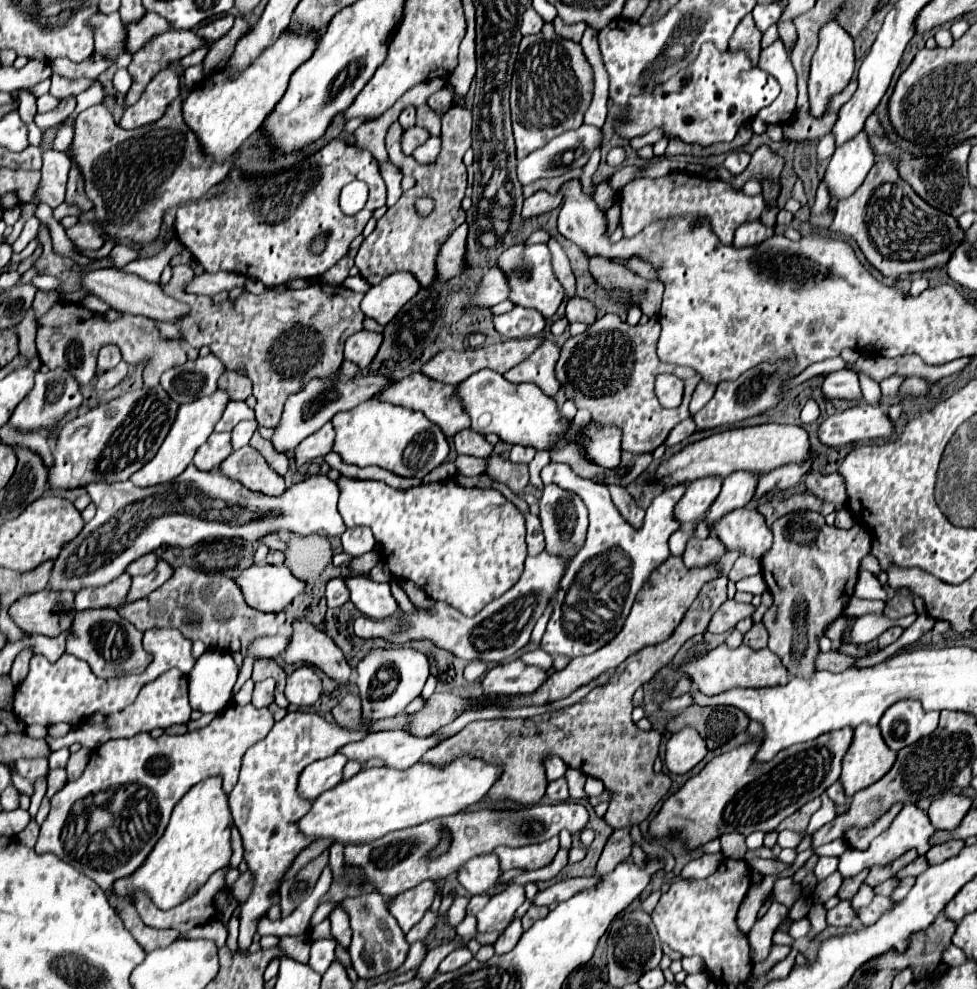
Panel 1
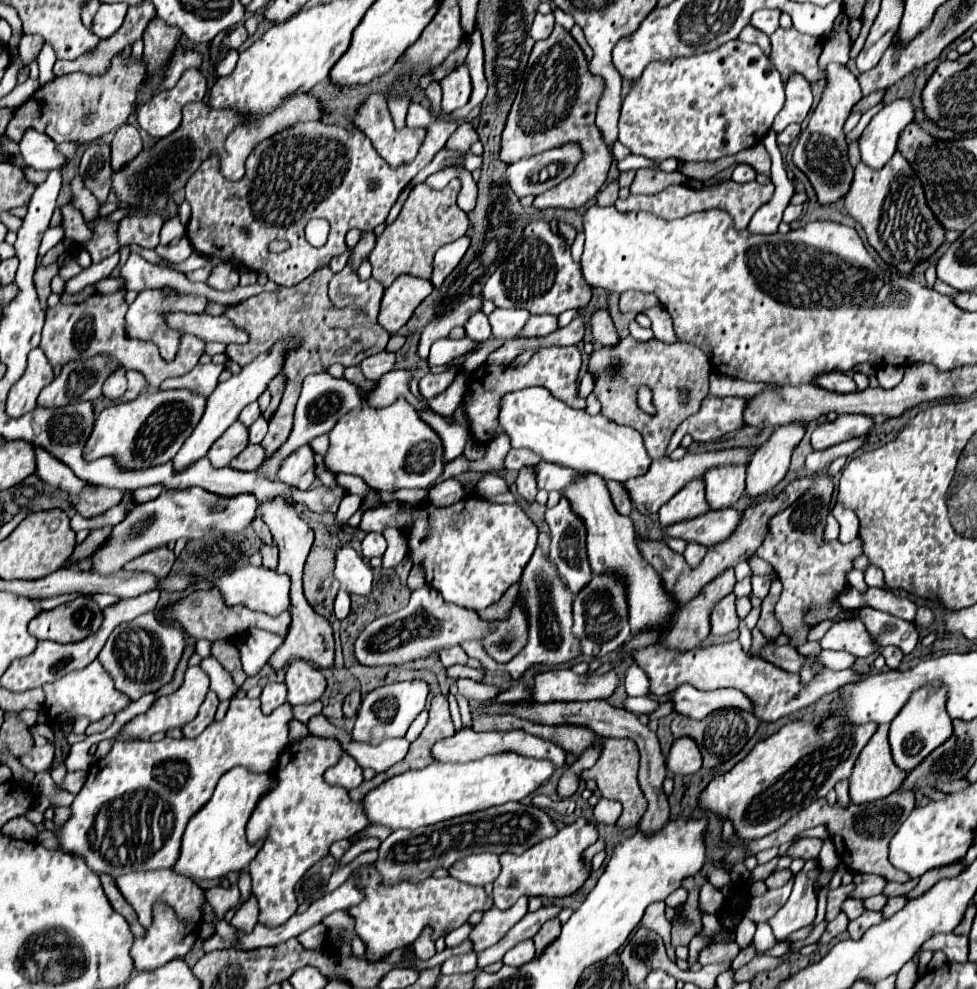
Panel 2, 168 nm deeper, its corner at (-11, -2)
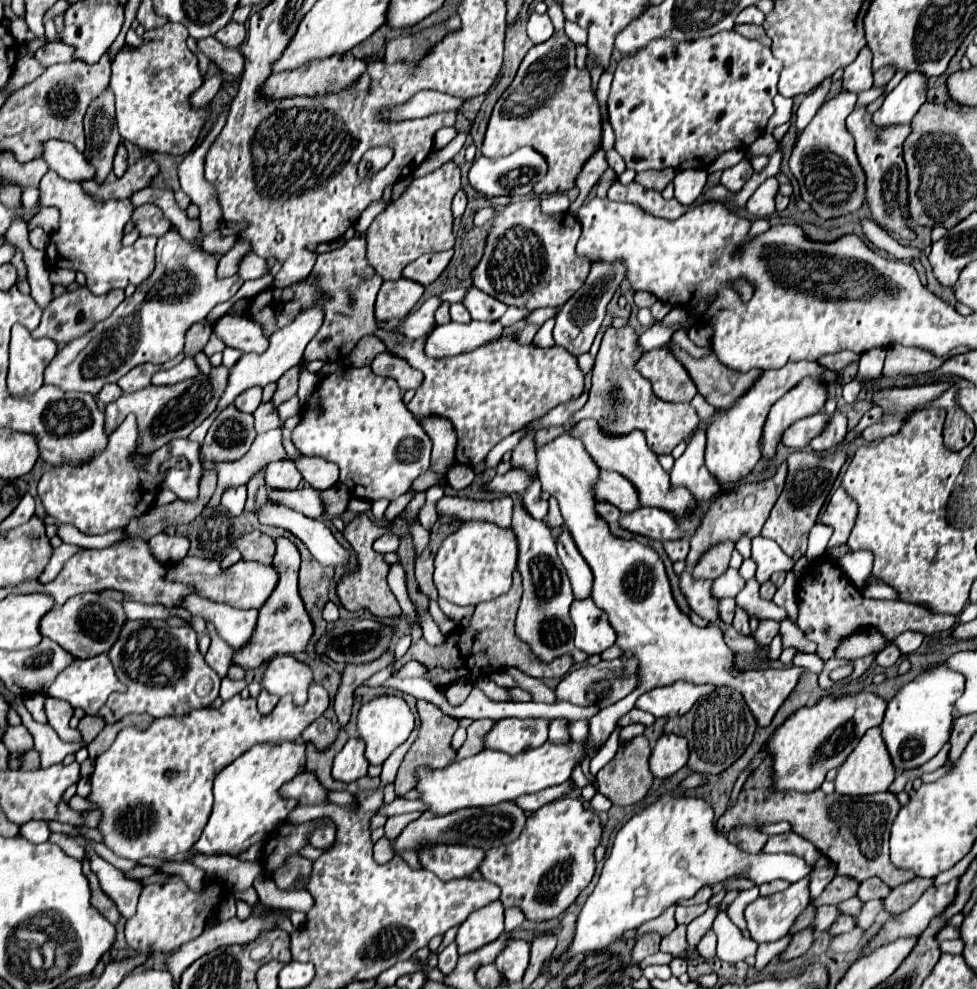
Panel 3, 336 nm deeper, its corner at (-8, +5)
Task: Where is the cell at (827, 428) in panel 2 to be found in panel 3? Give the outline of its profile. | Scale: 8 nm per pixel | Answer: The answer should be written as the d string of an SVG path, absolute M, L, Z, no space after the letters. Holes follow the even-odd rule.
M820 412L814 416L806 416L798 422L794 422L784 434L782 434L782 444L788 448L804 448L808 442L820 434L820 430L826 426L828 414Z

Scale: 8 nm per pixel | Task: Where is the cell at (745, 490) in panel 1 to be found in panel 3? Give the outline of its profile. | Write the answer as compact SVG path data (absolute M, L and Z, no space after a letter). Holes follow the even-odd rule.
M806 378L796 384L788 394L784 394L770 410L764 436L762 436L762 456L770 458L780 444L782 432L796 420L804 416L818 414L824 408L828 388L820 378Z

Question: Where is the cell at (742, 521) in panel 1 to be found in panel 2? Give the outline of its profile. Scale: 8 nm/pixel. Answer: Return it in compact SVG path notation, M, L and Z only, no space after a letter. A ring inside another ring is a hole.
M729 507L719 511L707 511L705 515L699 515L697 519L691 521L675 523L667 529L667 535L687 539L689 543L701 543L713 547L729 539L729 535L737 529L737 523L741 523L741 513Z

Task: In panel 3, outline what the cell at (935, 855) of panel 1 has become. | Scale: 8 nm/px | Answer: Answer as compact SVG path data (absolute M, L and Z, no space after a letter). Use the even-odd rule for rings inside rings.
M914 878L908 884L900 884L898 888L894 888L888 898L882 900L884 910L888 914L898 914L898 912L906 912L906 908L910 908L924 892L926 888L932 884L932 880L926 878Z

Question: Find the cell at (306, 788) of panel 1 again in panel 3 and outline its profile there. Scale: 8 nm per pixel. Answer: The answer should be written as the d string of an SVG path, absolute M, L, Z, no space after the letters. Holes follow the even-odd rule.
M348 738L344 748L334 756L332 776L340 782L354 782L368 774L368 760L364 756L364 744L360 738Z

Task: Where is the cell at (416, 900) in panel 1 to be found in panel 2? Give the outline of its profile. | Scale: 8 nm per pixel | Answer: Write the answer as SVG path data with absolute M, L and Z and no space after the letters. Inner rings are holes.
M425 931L425 935L421 935L421 939L417 939L417 943L413 945L415 953L419 959L427 961L435 955L435 941L433 941L433 935L429 935L429 931Z

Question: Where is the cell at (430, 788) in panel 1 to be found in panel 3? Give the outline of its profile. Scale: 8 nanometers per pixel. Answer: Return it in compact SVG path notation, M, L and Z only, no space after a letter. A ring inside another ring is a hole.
M548 740L540 748L516 756L498 750L482 750L480 754L462 762L454 762L448 768L420 770L416 790L422 794L422 802L426 802L430 806L430 812L434 814L450 814L462 808L494 806L504 800L514 800L522 794L538 792L570 780L572 770L582 764L584 756L594 756L598 750L600 746L596 746L592 740L586 740L586 744L578 744L574 740L556 744Z

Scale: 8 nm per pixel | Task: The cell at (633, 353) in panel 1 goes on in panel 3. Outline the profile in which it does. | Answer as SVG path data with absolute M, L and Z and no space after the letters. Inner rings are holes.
M666 346L644 352L638 360L638 370L652 382L652 390L666 402L690 402L696 394L696 386L684 366L666 350Z

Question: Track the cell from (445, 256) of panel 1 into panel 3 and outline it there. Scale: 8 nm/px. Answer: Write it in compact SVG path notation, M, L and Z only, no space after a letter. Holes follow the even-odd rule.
M446 250L440 254L424 254L402 270L402 278L428 286L442 274L442 270L448 266L450 258L452 258L452 250Z

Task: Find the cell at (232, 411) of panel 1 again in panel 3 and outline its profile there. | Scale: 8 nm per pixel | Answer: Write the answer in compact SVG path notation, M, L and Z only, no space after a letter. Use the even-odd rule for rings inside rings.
M248 388L234 400L234 406L240 408L242 412L254 412L260 406L260 400L262 400L262 388Z

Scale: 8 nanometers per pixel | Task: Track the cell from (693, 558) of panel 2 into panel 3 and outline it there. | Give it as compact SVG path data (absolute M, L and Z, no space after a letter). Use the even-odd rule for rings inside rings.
M682 538L682 540L668 540L668 542L664 542L664 550L666 550L666 554L668 554L668 558L670 558L672 562L686 560L686 556L688 556L688 548L690 548L688 538Z

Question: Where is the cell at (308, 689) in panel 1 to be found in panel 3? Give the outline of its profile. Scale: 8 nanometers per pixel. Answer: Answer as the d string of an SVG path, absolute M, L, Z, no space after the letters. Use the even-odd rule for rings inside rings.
M280 654L268 662L260 684L270 694L280 698L292 694L296 704L304 704L308 686L312 684L312 670L296 658Z

